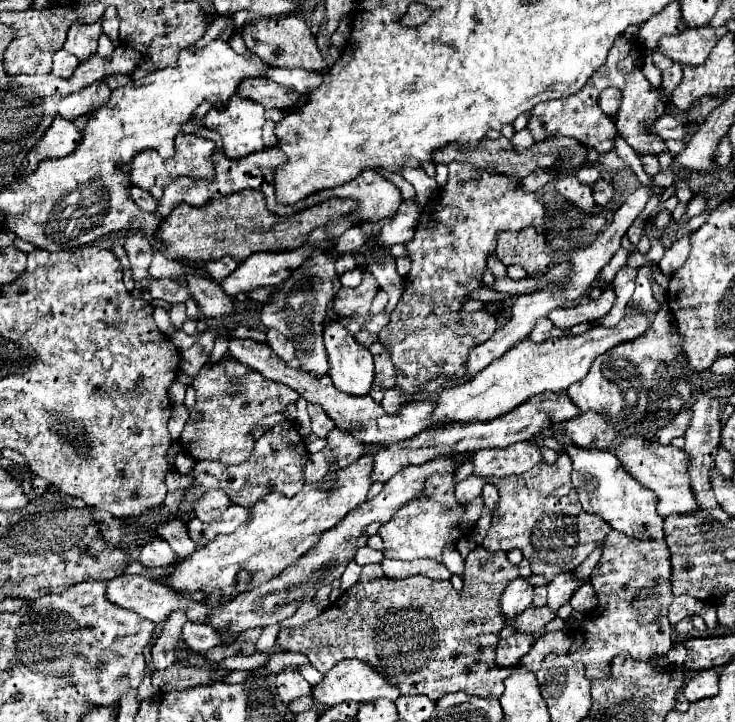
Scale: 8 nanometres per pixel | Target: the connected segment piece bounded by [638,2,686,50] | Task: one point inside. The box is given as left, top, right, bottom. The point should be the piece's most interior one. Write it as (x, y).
(669, 21)

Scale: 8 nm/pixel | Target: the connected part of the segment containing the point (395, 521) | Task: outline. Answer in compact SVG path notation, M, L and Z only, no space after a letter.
M432 474L424 482L424 490L414 496L408 504L404 504L392 520L380 526L378 536L384 540L384 556L392 560L416 560L416 558L430 558L442 562L442 554L448 546L454 546L464 534L468 534L476 522L480 520L484 500L482 496L460 504L454 496L456 476L450 474Z

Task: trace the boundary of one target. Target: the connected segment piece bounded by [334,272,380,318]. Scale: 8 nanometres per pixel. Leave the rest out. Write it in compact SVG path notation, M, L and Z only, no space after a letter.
M368 272L360 286L356 288L340 288L338 298L334 300L334 312L340 318L352 318L352 316L364 316L370 312L370 304L380 290L378 280Z

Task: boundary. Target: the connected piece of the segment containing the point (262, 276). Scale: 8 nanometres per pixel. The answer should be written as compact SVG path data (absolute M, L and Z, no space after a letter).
M300 246L276 254L252 254L252 258L240 264L236 274L226 278L220 286L228 296L250 292L260 286L278 286L292 276L292 270L298 270L306 258L310 258L312 250L312 246Z

